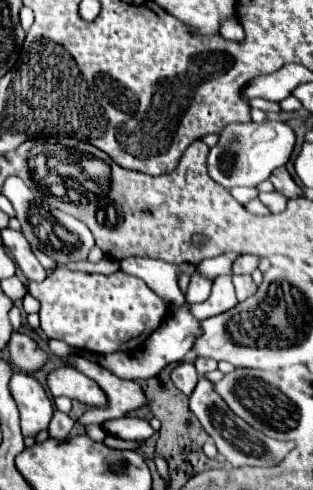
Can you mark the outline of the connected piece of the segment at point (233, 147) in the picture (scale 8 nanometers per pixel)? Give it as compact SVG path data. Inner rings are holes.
M261 121L261 123L229 123L221 129L217 145L209 149L209 175L221 187L231 189L237 185L255 187L265 181L273 169L285 165L295 147L295 133L287 123L281 121ZM231 153L231 155L225 155Z

